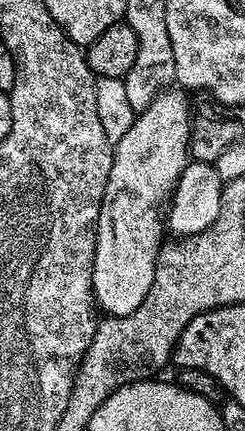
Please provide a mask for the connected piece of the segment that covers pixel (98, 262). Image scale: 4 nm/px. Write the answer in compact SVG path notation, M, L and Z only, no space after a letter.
M164 88L156 94L149 107L136 116L133 127L113 145L113 167L109 167L109 183L105 183L99 221L95 224L93 259L95 302L104 314L112 317L124 317L137 311L145 295L149 295L149 287L153 287L155 260L159 258L160 247L165 244L165 210L189 162L193 105L191 109L188 94L182 88L171 88Z

